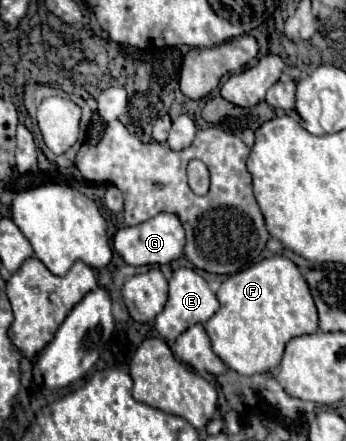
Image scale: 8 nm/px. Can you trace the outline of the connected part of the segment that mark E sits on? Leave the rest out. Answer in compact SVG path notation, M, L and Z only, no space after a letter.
M178 268L170 278L168 302L166 302L164 310L156 316L156 330L164 340L174 340L192 324L206 322L210 316L216 314L218 308L220 308L220 304L216 300L216 294L210 290L208 282L200 274L196 274L192 268Z

